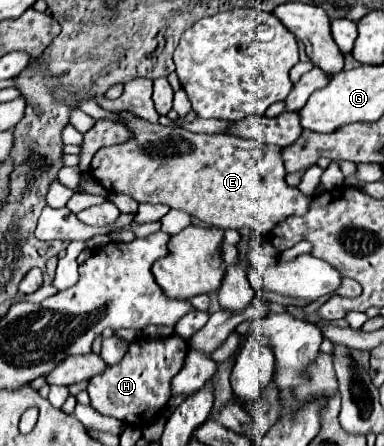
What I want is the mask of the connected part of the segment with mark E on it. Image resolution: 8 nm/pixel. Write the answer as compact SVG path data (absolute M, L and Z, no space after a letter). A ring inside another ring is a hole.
M120 111L114 115L126 125L132 137L124 143L96 151L90 163L92 177L110 193L130 195L138 203L166 203L172 209L182 209L192 217L222 229L250 227L258 233L270 233L274 225L278 225L282 219L290 215L308 213L312 197L304 195L298 187L290 187L286 183L280 147L262 145L256 143L254 139L240 139L232 133L206 135L206 133L192 133L182 127L172 129L160 123L148 123L136 119L132 111Z

